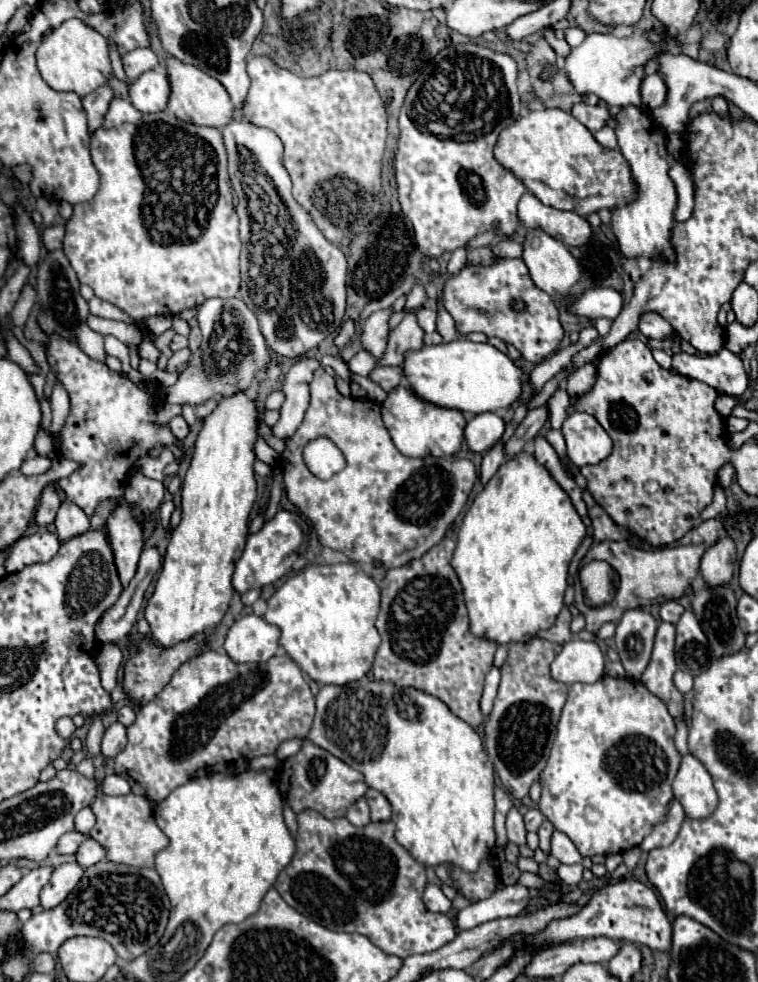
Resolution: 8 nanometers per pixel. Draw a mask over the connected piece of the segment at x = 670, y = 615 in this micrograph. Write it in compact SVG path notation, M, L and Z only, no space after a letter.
M666 601L666 603L660 607L660 617L662 617L662 621L668 621L668 623L672 623L672 625L678 623L678 619L680 619L682 613L684 613L684 607L682 607L680 603L676 603L676 601Z

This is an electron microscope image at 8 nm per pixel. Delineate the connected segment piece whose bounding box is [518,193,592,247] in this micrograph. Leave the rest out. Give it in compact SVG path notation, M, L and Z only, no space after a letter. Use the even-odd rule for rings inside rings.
M524 193L518 203L518 219L526 229L542 229L568 247L580 247L590 241L590 223L572 213L544 205L532 193Z

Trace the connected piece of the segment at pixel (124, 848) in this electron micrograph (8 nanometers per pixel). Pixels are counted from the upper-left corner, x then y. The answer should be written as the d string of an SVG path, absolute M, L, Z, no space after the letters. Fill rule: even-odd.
M100 793L90 809L96 815L96 825L88 835L102 845L102 849L106 851L106 861L134 867L154 867L156 853L166 849L170 843L156 825L152 805L146 801L146 797L138 797L132 793L122 797L110 797Z

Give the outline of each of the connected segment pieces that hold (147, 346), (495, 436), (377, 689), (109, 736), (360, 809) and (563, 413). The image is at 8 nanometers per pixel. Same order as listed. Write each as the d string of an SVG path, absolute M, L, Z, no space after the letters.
M142 340L139 344L139 355L143 359L151 361L151 359L158 359L160 356L160 352L153 344L153 342L146 342Z
M482 413L468 421L464 429L464 439L474 453L484 453L492 449L504 433L504 421L496 413Z
M362 679L362 681L352 681L348 685L322 685L320 693L316 695L316 715L312 721L312 727L306 735L308 741L312 741L314 745L326 749L328 753L332 753L334 757L342 759L346 765L350 765L352 769L360 771L366 777L368 787L384 793L384 797L390 801L392 805L392 821L396 825L396 841L408 849L408 853L422 865L438 865L438 863L456 863L460 865L464 871L472 873L478 869L482 857L486 857L490 853L490 849L494 847L496 841L496 833L494 833L494 765L488 759L488 753L484 749L484 743L480 739L480 735L460 717L456 717L446 703L442 703L438 697L428 695L420 689L414 687L406 687L400 689L390 681L374 681L374 679Z
M112 723L102 737L102 755L116 757L126 747L126 727L122 723Z
M358 799L358 801L350 807L346 819L348 819L352 825L368 825L368 823L370 823L370 809L368 809L368 803L366 803L364 799Z
M558 389L550 401L548 401L548 407L550 407L550 425L552 429L560 429L564 419L568 417L568 407L570 407L570 397L566 393L566 389Z

